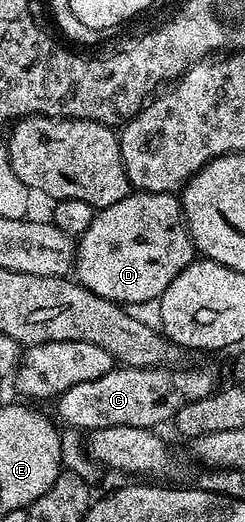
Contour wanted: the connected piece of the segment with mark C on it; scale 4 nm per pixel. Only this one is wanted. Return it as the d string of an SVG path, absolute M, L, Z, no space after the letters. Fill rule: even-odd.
M115 367L103 377L72 386L58 396L55 401L58 420L68 428L87 433L115 425L152 430L163 423L168 424L183 405L201 400L214 390L215 384L209 372L187 368Z

